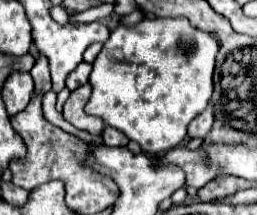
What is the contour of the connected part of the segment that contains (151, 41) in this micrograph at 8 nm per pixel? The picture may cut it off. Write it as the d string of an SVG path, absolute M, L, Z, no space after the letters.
M185 17L177 19L143 19L135 27L117 25L93 61L91 99L85 113L101 117L105 125L123 131L131 141L137 141L147 155L161 155L183 143L187 125L209 105L213 93L213 69L219 43L213 35L197 31Z

